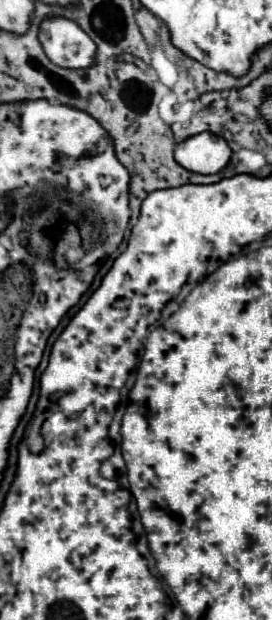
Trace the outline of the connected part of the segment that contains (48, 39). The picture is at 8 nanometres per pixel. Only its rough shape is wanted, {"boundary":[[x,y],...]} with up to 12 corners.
{"boundary":[[66,17],[40,23],[38,39],[52,63],[84,69],[96,45]]}

